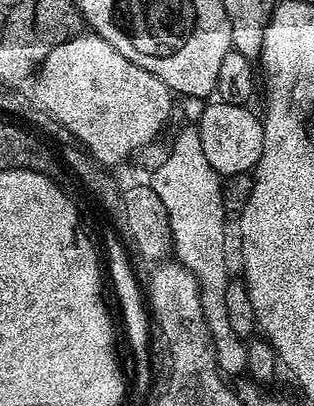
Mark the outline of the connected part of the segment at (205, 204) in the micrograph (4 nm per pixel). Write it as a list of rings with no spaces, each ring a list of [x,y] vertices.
[[[198,128],[181,130],[167,157],[158,165],[149,186],[157,193],[169,214],[173,253],[176,260],[187,267],[199,281],[203,316],[213,337],[218,367],[222,374],[232,377],[244,374],[247,368],[247,343],[234,332],[226,306],[227,237],[225,235],[225,207],[222,178],[205,158]]]

